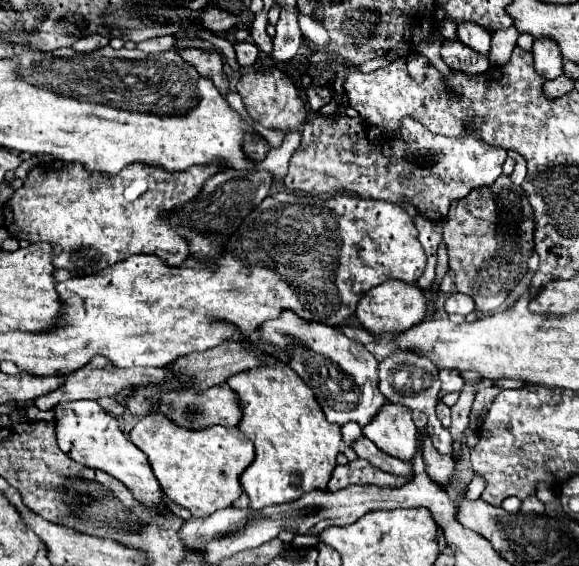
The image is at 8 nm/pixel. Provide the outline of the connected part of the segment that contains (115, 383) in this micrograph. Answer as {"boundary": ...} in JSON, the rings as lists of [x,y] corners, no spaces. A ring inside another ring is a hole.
{"boundary":[[[96,356],[94,360],[90,360],[86,366],[78,368],[76,372],[68,374],[66,382],[50,392],[50,394],[44,394],[42,398],[36,398],[34,404],[40,408],[40,410],[50,410],[54,408],[58,402],[68,402],[68,400],[98,400],[102,396],[114,396],[126,388],[136,388],[136,386],[164,386],[168,382],[168,374],[164,368],[118,368],[114,366],[108,358],[102,358],[102,356]]]}

